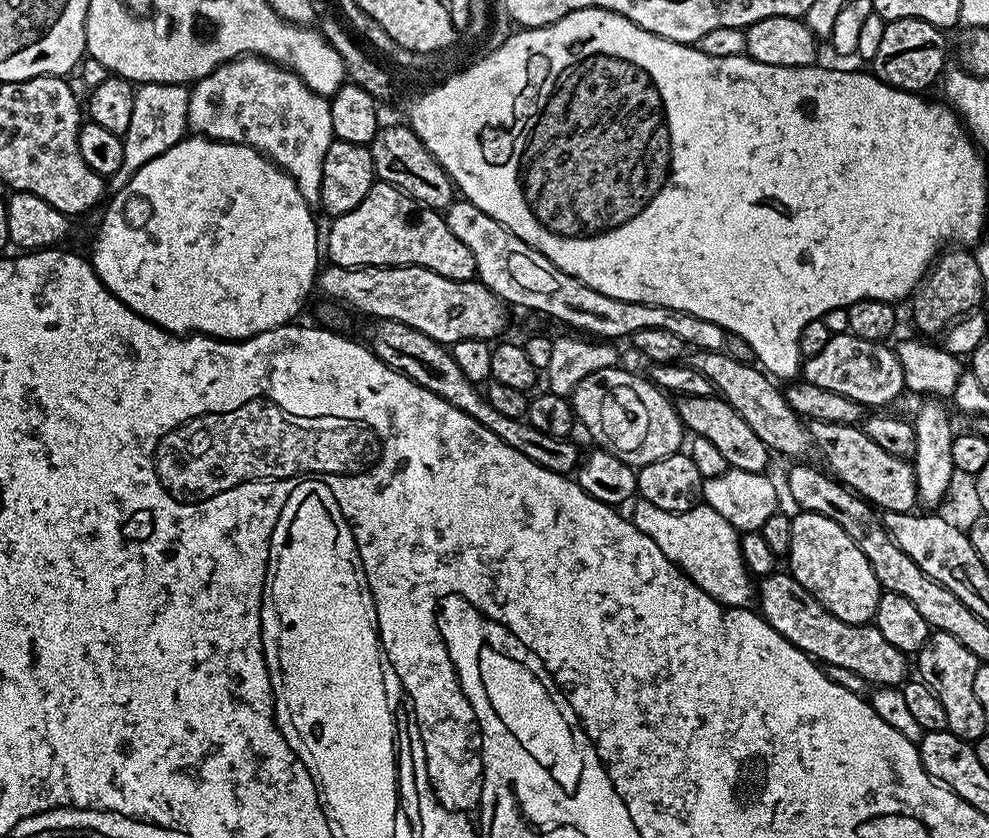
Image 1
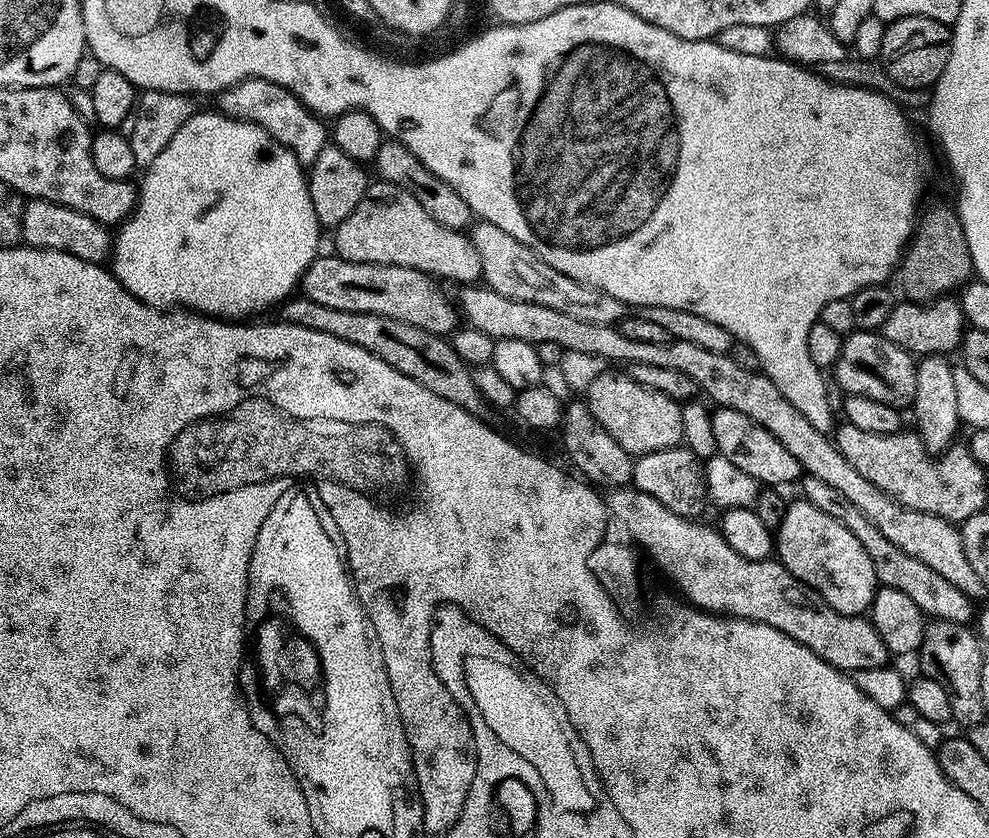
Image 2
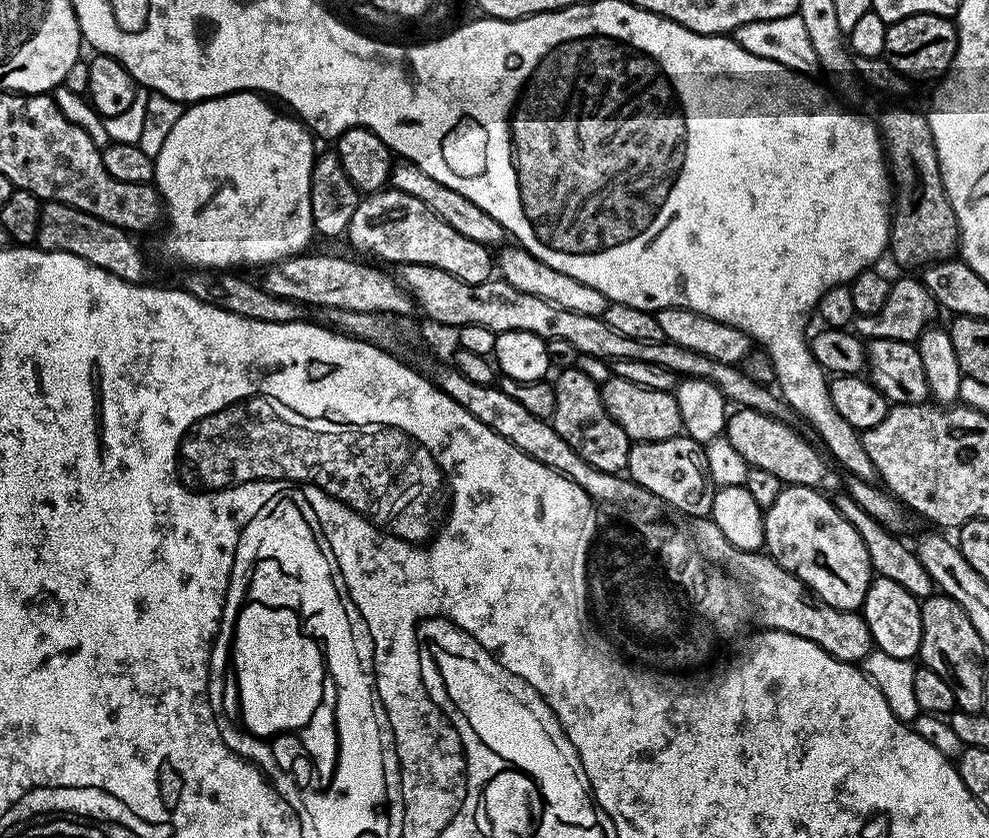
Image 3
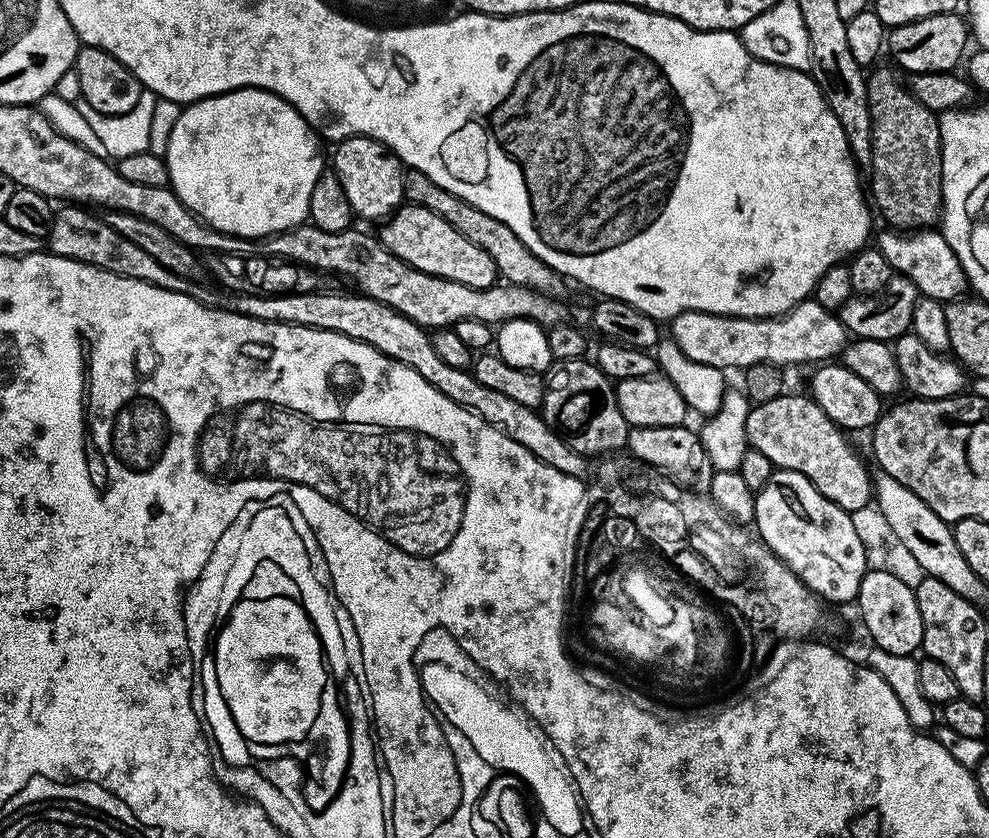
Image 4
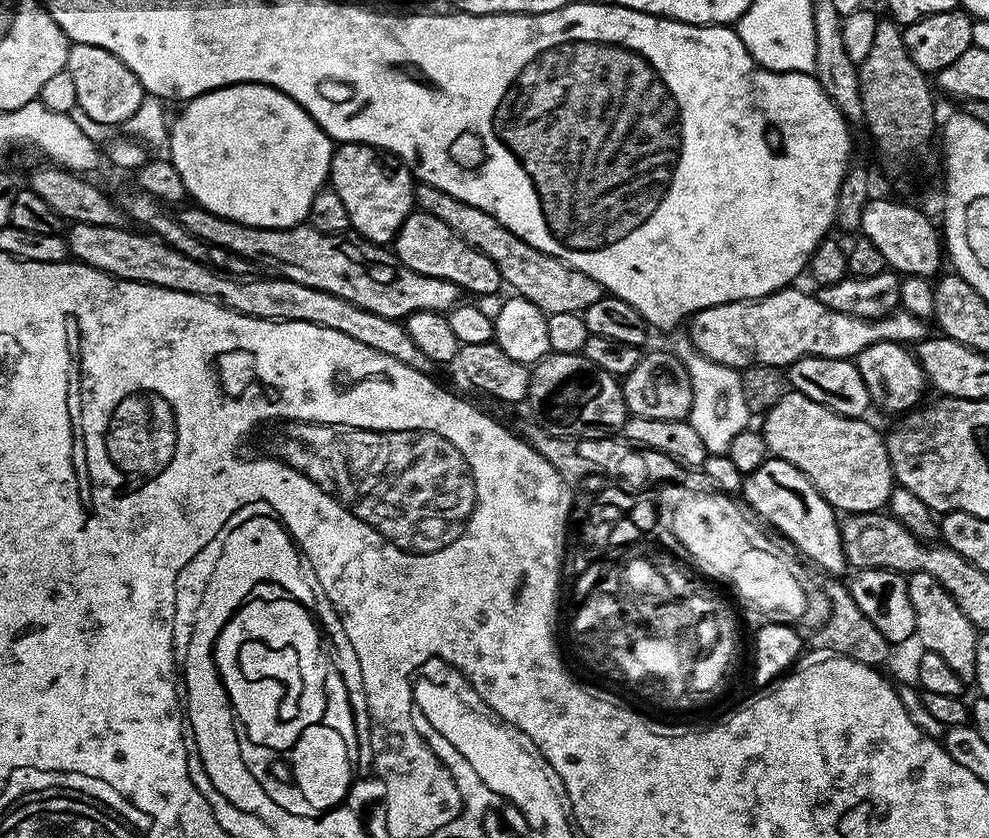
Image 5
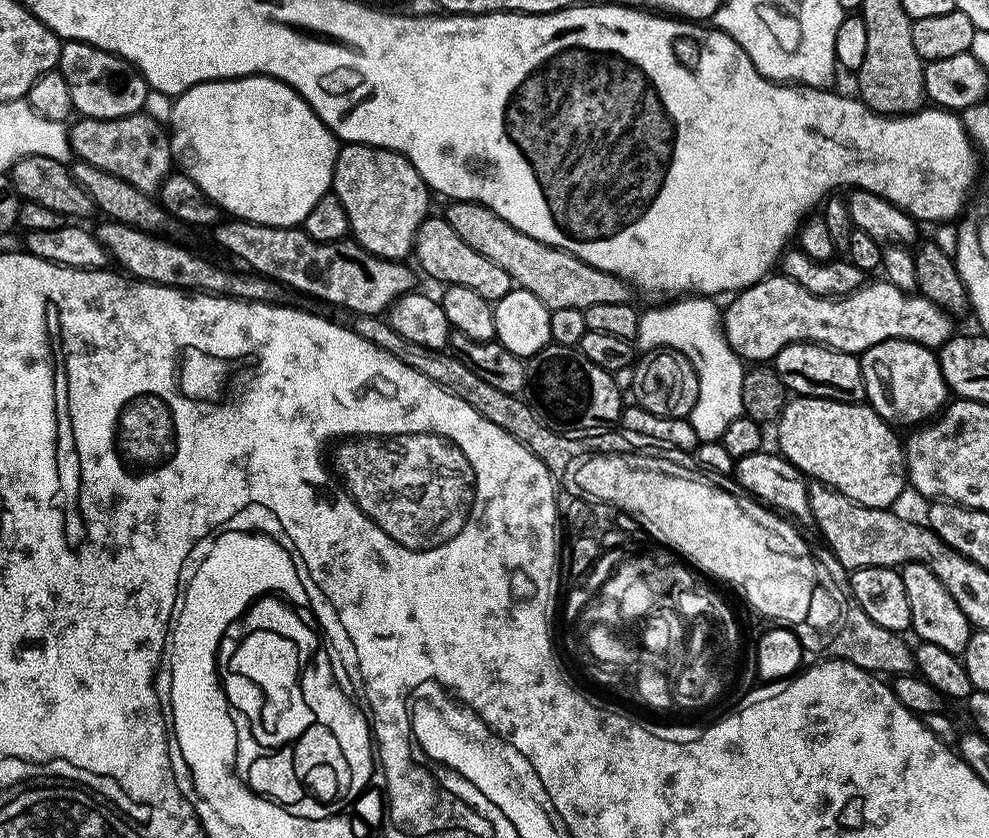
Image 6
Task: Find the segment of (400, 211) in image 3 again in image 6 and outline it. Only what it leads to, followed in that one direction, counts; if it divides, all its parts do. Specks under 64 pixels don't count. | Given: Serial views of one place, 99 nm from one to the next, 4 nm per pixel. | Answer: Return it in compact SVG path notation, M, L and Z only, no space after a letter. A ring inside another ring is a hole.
M440 214L425 216L418 226L414 260L420 263L419 271L421 273L424 271L426 275L441 280L441 285L470 286L470 290L475 290L477 294L482 294L482 298L493 302L503 298L514 287L510 274L506 274L506 270L502 270L502 266L490 262L490 258L482 258L482 254L478 254L478 250L466 246L466 242L462 242L462 238L458 238L458 234L454 234L450 222L446 222L443 215Z

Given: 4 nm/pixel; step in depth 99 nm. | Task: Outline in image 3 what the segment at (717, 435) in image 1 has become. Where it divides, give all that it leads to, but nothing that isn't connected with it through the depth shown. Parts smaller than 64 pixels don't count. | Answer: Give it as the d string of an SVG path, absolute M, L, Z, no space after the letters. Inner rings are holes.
M736 408L733 413L733 416L731 413L726 420L726 435L730 446L734 446L738 454L742 454L749 468L775 474L784 486L797 484L815 489L821 486L825 489L837 487L835 474L828 472L829 461L825 453L815 443L812 445L802 433L795 432L791 428L793 426L791 423L775 420L773 416L767 416L749 408Z

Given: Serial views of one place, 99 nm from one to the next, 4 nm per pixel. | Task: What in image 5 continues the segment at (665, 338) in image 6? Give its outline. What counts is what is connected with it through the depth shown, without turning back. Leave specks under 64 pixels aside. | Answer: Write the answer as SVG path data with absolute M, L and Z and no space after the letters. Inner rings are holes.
M680 334L676 340L674 355L688 369L692 379L692 392L696 396L691 404L689 424L694 426L694 430L702 438L702 446L706 446L710 454L727 453L734 438L738 438L738 434L742 434L749 427L750 413L747 410L745 395L742 394L741 373L737 369L710 362L684 334Z

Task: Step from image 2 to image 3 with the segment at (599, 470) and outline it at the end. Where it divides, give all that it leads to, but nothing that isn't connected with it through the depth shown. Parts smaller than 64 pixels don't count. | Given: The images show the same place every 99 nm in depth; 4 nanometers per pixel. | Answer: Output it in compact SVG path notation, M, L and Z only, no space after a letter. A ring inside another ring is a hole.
M578 366L563 369L559 375L554 380L554 414L550 421L554 430L558 430L558 434L562 434L568 445L579 456L586 458L590 466L598 466L598 470L607 472L623 473L628 467L633 441L629 440L626 430L622 430L622 426L610 418L602 402L600 384L592 381Z

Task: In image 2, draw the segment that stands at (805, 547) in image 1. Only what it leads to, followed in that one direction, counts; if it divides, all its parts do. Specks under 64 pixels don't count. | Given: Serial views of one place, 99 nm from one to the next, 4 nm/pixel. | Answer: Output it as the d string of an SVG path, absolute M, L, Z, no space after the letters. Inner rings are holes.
M797 498L784 509L780 527L775 529L775 555L780 563L802 582L806 582L834 610L851 616L867 613L876 597L878 581L870 554L862 550L862 542L830 514L822 514L818 506Z

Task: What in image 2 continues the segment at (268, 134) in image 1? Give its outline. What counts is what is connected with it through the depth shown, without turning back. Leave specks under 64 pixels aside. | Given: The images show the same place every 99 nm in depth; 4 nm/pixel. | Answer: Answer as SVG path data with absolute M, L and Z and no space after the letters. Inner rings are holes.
M244 80L232 88L219 93L219 111L236 120L248 120L251 124L262 126L269 134L286 146L298 158L298 162L310 166L318 154L322 154L325 144L329 143L330 132L325 121L299 100L290 90L265 80Z

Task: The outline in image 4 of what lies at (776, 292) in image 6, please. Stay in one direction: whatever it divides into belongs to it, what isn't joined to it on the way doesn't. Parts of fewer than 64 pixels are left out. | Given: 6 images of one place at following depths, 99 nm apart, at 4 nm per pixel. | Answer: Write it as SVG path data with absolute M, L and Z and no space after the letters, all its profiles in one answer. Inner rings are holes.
M809 298L783 316L770 318L742 318L719 316L709 312L683 312L671 317L670 339L676 348L702 366L729 370L745 370L755 363L819 365L828 362L848 343L850 334L842 326L836 312L826 310L814 298Z

